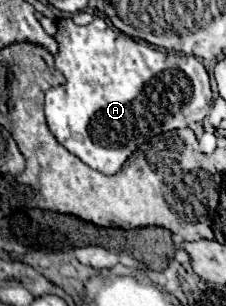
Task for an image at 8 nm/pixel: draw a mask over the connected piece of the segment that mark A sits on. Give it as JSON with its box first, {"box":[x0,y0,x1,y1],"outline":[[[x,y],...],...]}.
{"box":[46,17,210,175],"outline":[[[70,17],[58,19],[56,33],[58,53],[54,55],[56,69],[66,77],[66,85],[46,91],[46,121],[52,135],[70,153],[80,157],[92,169],[114,175],[130,153],[146,139],[188,127],[202,121],[210,113],[210,83],[204,65],[192,55],[176,55],[170,51],[158,51],[150,45],[138,43],[122,31],[110,27],[104,19],[96,17],[90,25],[74,25]]]}

